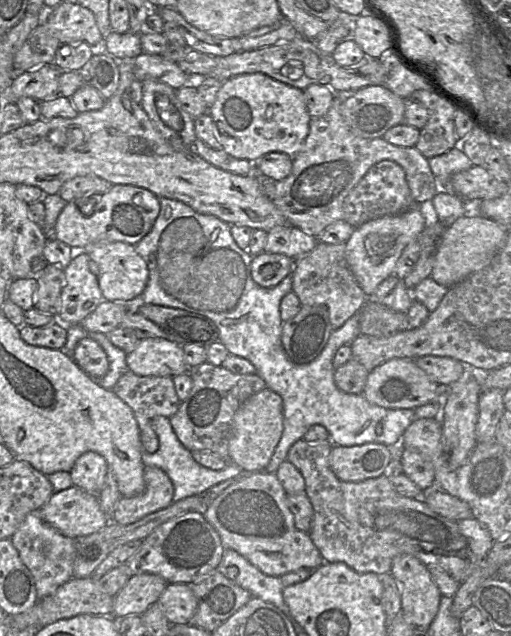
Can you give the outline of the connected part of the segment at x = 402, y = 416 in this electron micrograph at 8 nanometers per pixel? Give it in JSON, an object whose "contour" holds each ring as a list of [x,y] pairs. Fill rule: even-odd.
{"contour":[[[159,198],[160,200],[160,212],[159,215],[150,230],[150,232],[142,238],[136,245],[134,245],[136,252],[143,258],[143,260],[147,264],[149,277],[147,285],[141,294],[140,298],[138,299],[139,304],[152,304],[152,305],[160,305],[165,307],[172,307],[172,308],[178,308],[182,310],[186,310],[189,312],[193,312],[196,314],[200,314],[202,316],[205,316],[209,320],[211,320],[216,328],[218,329],[218,341],[221,342],[227,349],[227,351],[235,356],[244,358],[248,360],[256,369],[256,374],[260,376],[265,384],[266,389],[269,389],[271,391],[274,391],[277,393],[283,401],[283,433],[282,437],[271,457],[270,462],[265,468],[265,472],[267,473],[275,473],[279,467],[279,465],[287,460],[287,454],[290,449],[290,447],[298,440],[303,439],[303,436],[307,432],[307,430],[312,425],[321,425],[325,427],[329,433],[329,439],[334,445],[339,446],[345,446],[350,447],[354,445],[362,445],[366,443],[379,443],[386,445],[388,447],[395,447],[399,446],[402,435],[404,434],[407,427],[415,420],[419,418],[440,418],[441,411],[419,411],[416,409],[390,409],[390,408],[383,408],[380,406],[377,406],[375,404],[370,403],[362,394],[348,394],[343,391],[341,391],[335,384],[334,381],[334,372],[335,368],[333,367],[333,358],[336,353],[336,351],[341,347],[345,345],[350,345],[357,337],[360,335],[369,335],[369,336],[375,336],[375,337],[385,337],[383,334],[381,334],[381,331],[379,329],[379,314],[374,311],[373,308],[366,308],[363,307],[359,312],[351,316],[341,327],[338,329],[335,329],[332,331],[332,333],[329,336],[329,339],[321,351],[321,353],[310,363],[303,364],[303,365],[297,365],[292,363],[286,356],[285,351],[283,349],[282,343],[281,343],[281,331],[282,331],[282,324],[283,321],[280,318],[280,302],[282,298],[288,294],[290,291],[292,291],[292,273],[287,275],[278,285],[272,288],[263,288],[259,286],[257,283],[254,282],[254,280],[251,277],[251,255],[247,252],[247,250],[243,250],[239,248],[239,246],[234,241],[232,234],[231,234],[231,226],[227,224],[226,222],[222,221],[221,219],[213,216],[213,215],[205,215],[200,214],[193,210],[190,206],[186,205],[183,202],[168,199],[168,198]]]}

